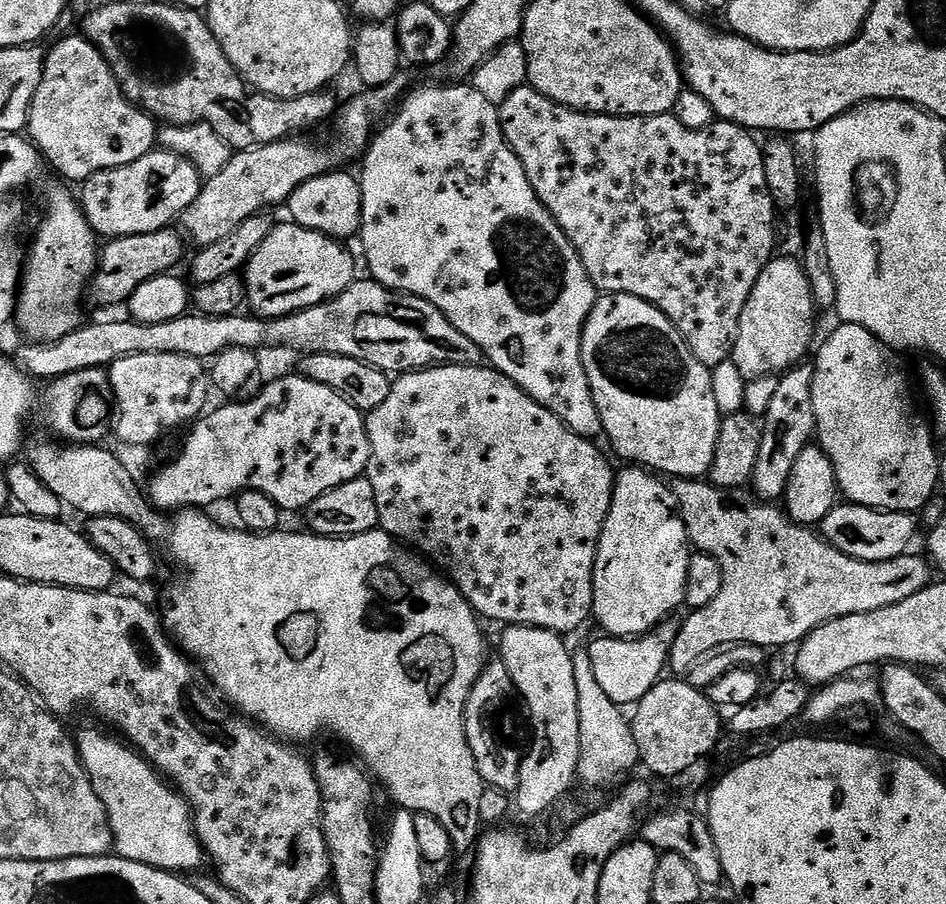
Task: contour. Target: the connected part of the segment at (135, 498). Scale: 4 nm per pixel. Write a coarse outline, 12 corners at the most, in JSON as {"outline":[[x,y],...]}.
{"outline":[[98,446],[26,462],[180,567],[235,711],[341,736],[457,853],[486,785],[475,610],[383,530],[219,528]]}

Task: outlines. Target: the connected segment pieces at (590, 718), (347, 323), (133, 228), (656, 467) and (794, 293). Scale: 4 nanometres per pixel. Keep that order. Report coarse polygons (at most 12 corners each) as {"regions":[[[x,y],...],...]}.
{"regions":[[[587,650],[578,686],[577,777],[604,788],[640,759],[629,717],[598,686]],[[357,278],[279,318],[85,323],[18,363],[54,381],[134,354],[342,354],[389,374],[485,363],[442,310]],[[153,150],[83,181],[97,237],[175,225],[200,171]],[[597,295],[582,362],[624,462],[707,477],[711,371],[662,310]],[[777,255],[742,310],[745,378],[807,357],[818,309],[799,259]]]}

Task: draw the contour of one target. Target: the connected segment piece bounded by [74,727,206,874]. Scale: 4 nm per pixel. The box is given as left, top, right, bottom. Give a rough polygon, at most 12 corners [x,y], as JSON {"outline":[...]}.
{"outline":[[111,731],[75,733],[115,855],[195,873],[187,800]]}

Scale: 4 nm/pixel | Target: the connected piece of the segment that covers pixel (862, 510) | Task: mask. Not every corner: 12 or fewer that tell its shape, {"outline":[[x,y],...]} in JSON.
{"outline":[[837,503],[818,525],[834,550],[862,562],[905,555],[910,512]]}

